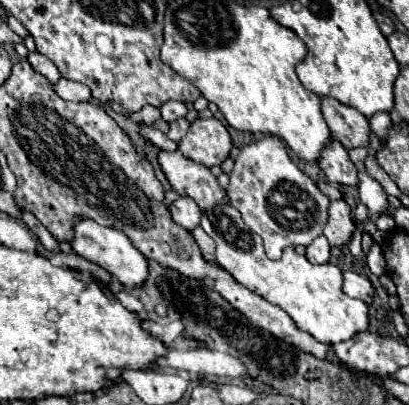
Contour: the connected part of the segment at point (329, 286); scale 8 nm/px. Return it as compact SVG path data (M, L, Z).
M219 203L213 209L203 211L199 227L215 241L217 263L243 287L261 295L271 305L281 307L301 331L307 331L321 343L341 343L355 333L365 331L369 325L367 303L351 299L341 291L343 273L333 263L313 265L305 255L299 255L295 247L283 249L281 259L273 261L265 255L263 241L255 235L239 211L229 203Z

